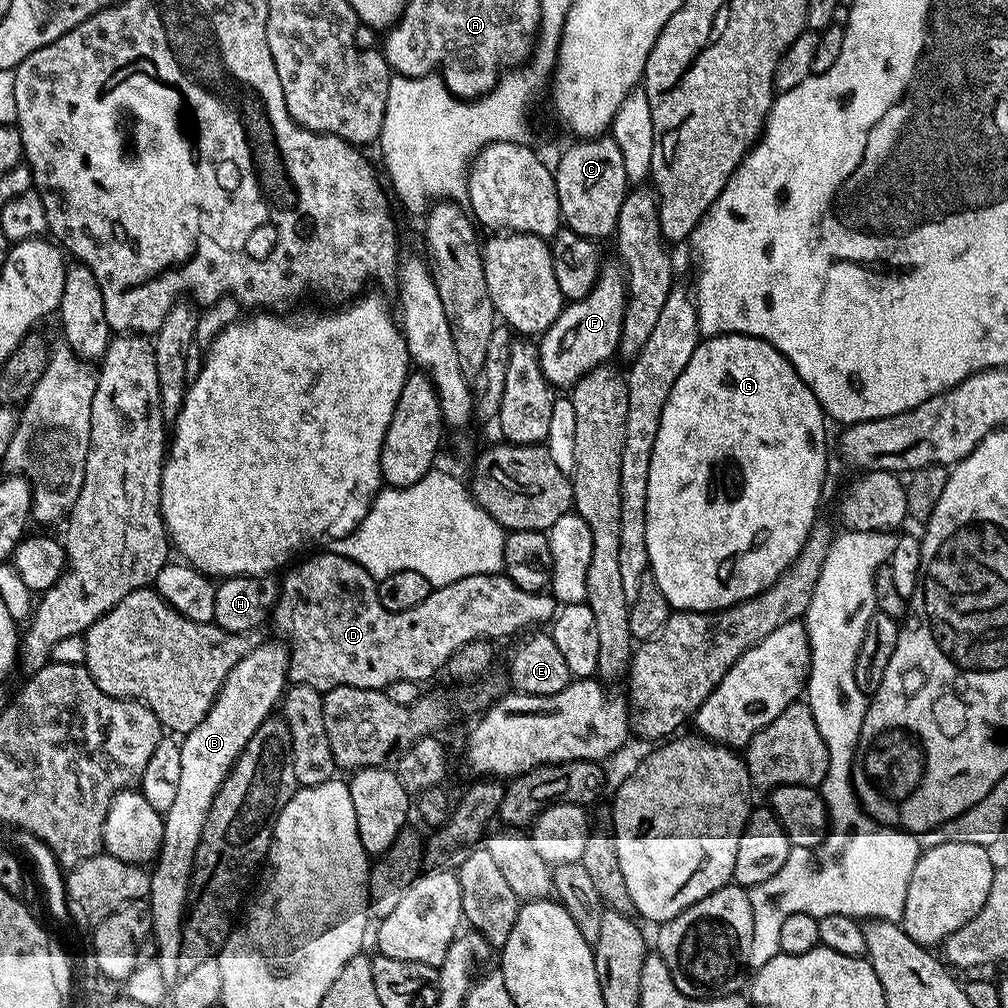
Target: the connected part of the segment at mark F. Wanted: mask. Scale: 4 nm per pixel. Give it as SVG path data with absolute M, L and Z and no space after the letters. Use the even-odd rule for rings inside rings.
M605 263L590 294L581 300L565 303L555 322L539 337L542 374L557 389L571 389L590 370L607 365L611 361L608 359L617 355L628 286L624 282L623 271L613 264Z

